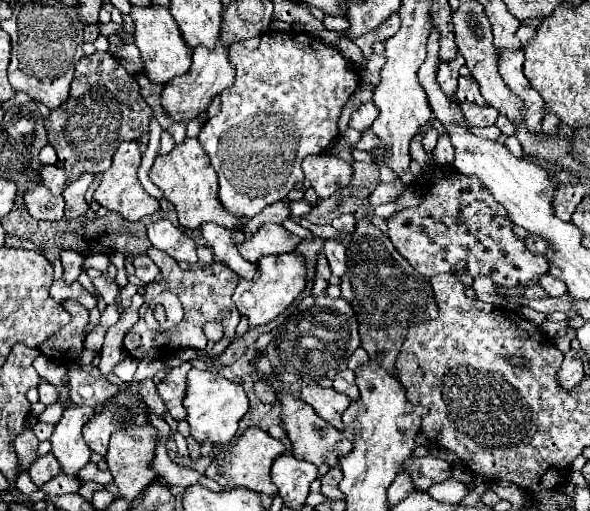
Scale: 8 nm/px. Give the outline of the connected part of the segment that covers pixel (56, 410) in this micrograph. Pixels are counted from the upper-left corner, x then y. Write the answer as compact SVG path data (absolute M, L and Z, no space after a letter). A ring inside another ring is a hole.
M56 402L56 404L50 404L50 406L46 406L46 409L43 411L44 420L48 420L48 422L53 422L53 424L57 424L63 414L63 407Z

